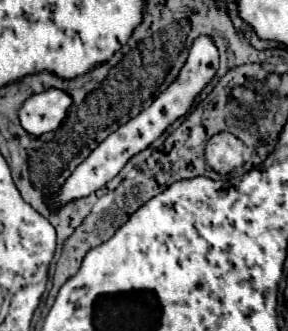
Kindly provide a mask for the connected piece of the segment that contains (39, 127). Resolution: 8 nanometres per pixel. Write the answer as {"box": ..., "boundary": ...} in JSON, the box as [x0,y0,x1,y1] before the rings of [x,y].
{"box":[19,89,71,136],"boundary":[[[45,89],[43,93],[33,93],[19,110],[19,120],[25,131],[31,135],[39,136],[47,131],[55,131],[63,117],[71,107],[71,95],[63,93],[63,89]]]}

